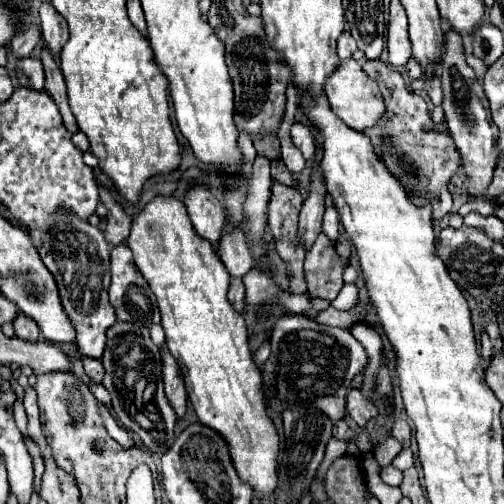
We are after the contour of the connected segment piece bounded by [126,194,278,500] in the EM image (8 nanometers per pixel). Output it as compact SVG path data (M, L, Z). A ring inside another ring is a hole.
M156 194L138 216L132 220L132 230L128 236L128 246L134 254L138 270L148 280L152 292L158 296L158 308L162 316L162 328L166 332L166 344L170 354L176 358L184 380L188 398L198 414L198 420L204 426L220 432L230 444L232 462L236 464L238 476L248 482L260 494L260 500L270 500L276 488L276 468L278 468L278 434L272 420L266 414L264 396L262 396L262 378L258 368L252 364L252 354L248 350L248 332L244 318L230 306L226 290L230 284L230 274L216 250L208 240L200 238L188 220L184 202L176 196Z

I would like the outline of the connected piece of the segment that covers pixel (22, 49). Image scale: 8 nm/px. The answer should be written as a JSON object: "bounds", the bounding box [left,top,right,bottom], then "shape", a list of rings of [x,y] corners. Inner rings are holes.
{"bounds":[8,26,40,60],"shape":[[[30,26],[24,34],[12,38],[12,44],[8,44],[8,54],[12,54],[12,58],[16,60],[22,60],[24,56],[30,56],[30,52],[36,48],[38,42],[40,42],[40,28]]]}

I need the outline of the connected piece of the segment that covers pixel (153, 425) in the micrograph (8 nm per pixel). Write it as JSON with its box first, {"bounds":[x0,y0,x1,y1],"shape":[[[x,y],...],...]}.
{"bounds":[102,320,176,454],"shape":[[[118,320],[112,328],[108,328],[106,338],[108,338],[106,350],[102,356],[106,376],[102,384],[110,392],[116,422],[138,434],[148,452],[164,454],[176,438],[174,434],[176,412],[164,394],[160,350],[150,340],[150,332],[146,326],[128,324],[122,320]]]}

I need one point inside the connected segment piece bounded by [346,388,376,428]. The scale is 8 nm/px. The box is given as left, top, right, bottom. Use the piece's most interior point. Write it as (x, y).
(358, 408)

